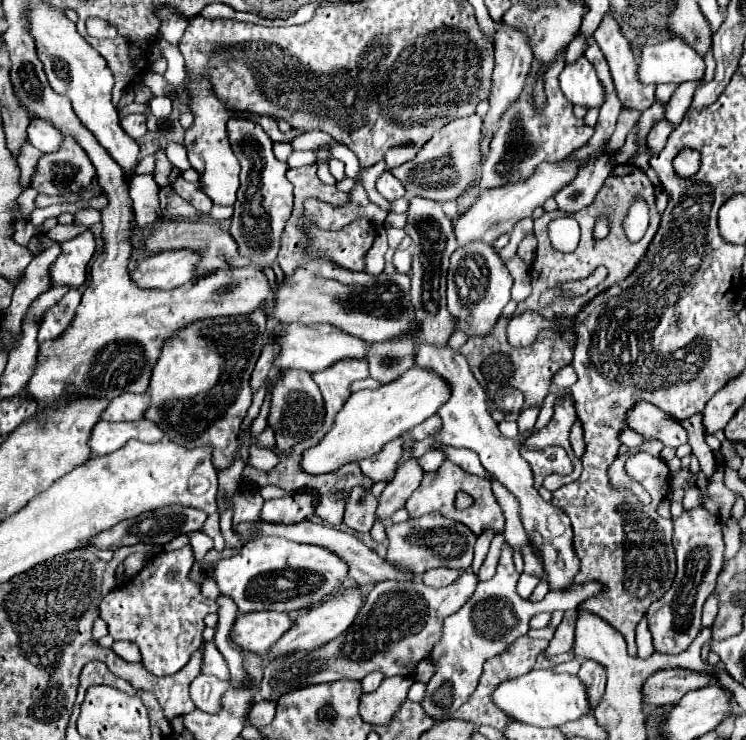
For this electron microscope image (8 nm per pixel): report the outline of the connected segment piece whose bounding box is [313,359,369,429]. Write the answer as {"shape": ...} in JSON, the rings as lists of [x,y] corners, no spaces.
{"shape":[[[345,359],[345,363],[337,363],[337,367],[329,367],[329,371],[313,373],[313,379],[319,385],[325,401],[323,429],[333,425],[335,415],[349,399],[351,395],[349,385],[355,379],[365,379],[365,377],[369,377],[369,369],[367,369],[367,361],[363,359]]]}

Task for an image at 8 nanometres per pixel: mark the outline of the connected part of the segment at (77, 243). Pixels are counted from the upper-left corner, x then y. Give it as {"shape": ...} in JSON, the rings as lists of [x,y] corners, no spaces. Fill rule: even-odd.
{"shape":[[[91,231],[61,243],[61,253],[51,265],[51,285],[67,285],[79,289],[87,281],[87,265],[95,253],[95,239]]]}

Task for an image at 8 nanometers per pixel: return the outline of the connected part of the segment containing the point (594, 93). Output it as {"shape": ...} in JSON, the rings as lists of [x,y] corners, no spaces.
{"shape":[[[583,55],[575,63],[563,67],[559,75],[559,85],[563,95],[575,105],[585,105],[587,109],[591,109],[601,107],[605,101],[603,85],[597,79],[593,65]]]}

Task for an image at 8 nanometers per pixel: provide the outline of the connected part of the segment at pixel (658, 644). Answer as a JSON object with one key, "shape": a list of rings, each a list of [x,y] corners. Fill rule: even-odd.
{"shape":[[[703,507],[685,511],[681,517],[673,519],[673,525],[675,525],[677,573],[671,589],[663,595],[663,599],[651,603],[647,611],[655,651],[665,655],[677,655],[685,651],[691,645],[691,641],[699,635],[701,609],[709,593],[715,589],[717,575],[723,569],[723,549],[725,549],[719,519],[707,513]]]}

